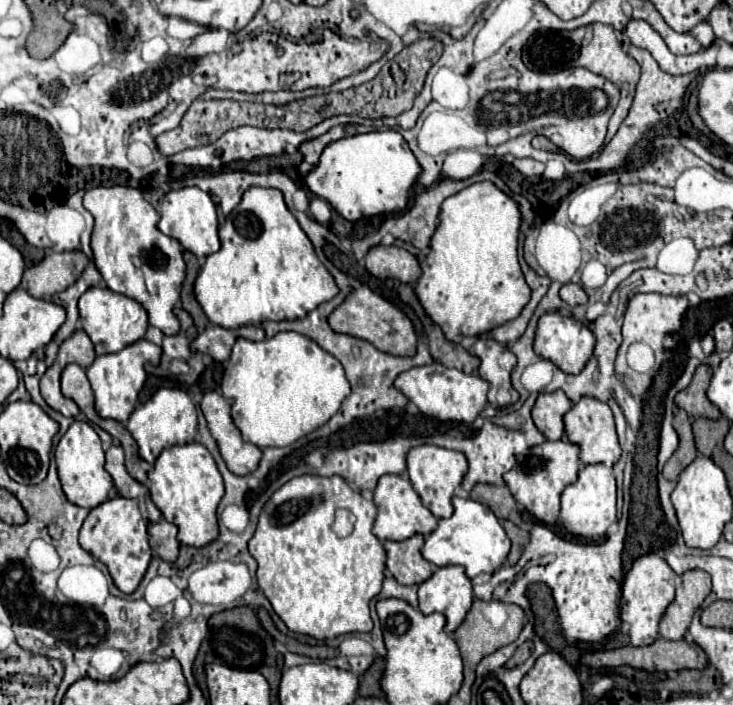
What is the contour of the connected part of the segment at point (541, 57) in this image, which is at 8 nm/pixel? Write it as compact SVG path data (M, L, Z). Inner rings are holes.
M593 23L587 27L573 29L573 31L541 31L539 35L533 35L529 39L529 43L523 47L521 57L535 71L561 71L561 69L569 69L569 67L585 67L597 75L603 75L611 83L621 85L621 101L609 121L607 143L613 139L613 135L617 133L619 125L627 117L627 111L633 103L635 85L639 81L639 63L623 51L611 25Z

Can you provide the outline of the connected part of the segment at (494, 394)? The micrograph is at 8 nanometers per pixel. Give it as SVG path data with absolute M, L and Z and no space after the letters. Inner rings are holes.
M477 339L473 345L473 355L481 359L479 377L491 385L487 393L489 403L503 408L517 402L519 393L511 384L511 369L517 361L515 355L495 339Z

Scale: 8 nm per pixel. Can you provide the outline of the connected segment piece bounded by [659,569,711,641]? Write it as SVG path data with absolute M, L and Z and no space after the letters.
M691 569L681 575L683 585L677 589L673 603L665 609L663 619L659 621L659 635L663 639L683 639L689 629L695 609L711 591L711 577L707 571Z

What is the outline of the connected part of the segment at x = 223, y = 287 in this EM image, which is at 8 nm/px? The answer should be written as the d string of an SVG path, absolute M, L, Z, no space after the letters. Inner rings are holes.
M251 187L221 229L221 249L207 257L195 281L195 295L209 321L225 329L305 317L339 291L331 273L315 257L311 241L287 209L279 189Z

